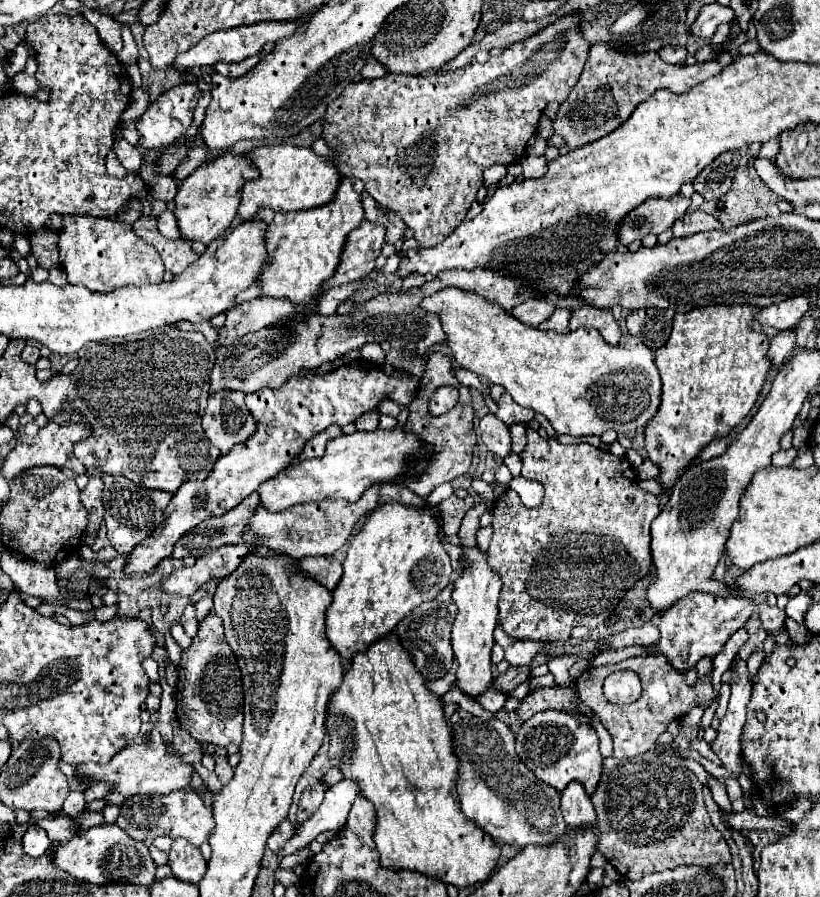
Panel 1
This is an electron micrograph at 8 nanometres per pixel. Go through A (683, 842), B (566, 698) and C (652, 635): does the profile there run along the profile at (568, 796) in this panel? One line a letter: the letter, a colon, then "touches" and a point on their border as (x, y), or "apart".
A: touches (594, 810)
B: apart
C: apart

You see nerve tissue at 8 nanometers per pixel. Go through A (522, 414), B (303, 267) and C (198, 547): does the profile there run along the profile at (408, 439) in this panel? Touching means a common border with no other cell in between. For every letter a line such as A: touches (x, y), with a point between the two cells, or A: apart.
A: apart
B: apart
C: touches (259, 495)

